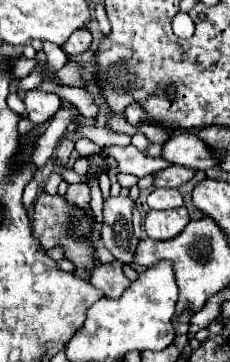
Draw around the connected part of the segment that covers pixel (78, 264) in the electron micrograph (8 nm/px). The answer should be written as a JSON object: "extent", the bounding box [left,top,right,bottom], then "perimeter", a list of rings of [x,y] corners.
{"extent":[33,193,95,279],"perimeter":[[[41,193],[33,203],[33,233],[35,233],[35,237],[39,239],[43,249],[63,245],[65,257],[75,263],[75,275],[79,275],[81,279],[89,279],[91,269],[95,267],[93,245],[89,241],[79,239],[79,237],[85,237],[93,225],[95,223],[83,211],[77,211],[77,207],[69,207],[69,203],[65,203],[65,197]]]}

